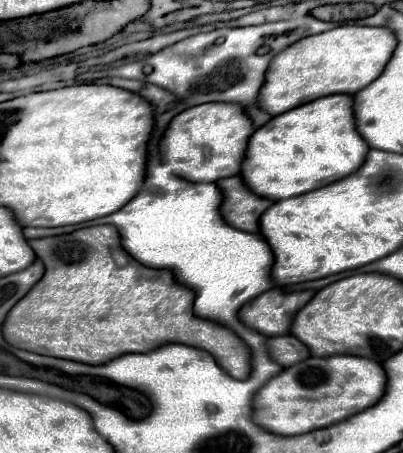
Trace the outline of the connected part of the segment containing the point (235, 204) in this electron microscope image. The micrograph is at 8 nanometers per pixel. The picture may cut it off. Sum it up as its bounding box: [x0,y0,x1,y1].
[216,176,272,232]

